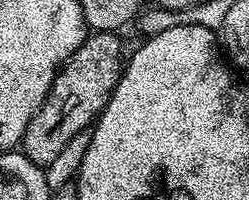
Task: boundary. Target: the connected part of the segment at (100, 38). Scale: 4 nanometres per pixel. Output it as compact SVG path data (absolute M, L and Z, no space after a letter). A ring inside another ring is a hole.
M112 31L87 34L82 45L59 67L48 97L32 117L20 144L24 154L39 167L45 169L63 152L64 145L67 145L76 133L87 130L106 108L110 93L118 84L124 66L122 43L118 38Z

